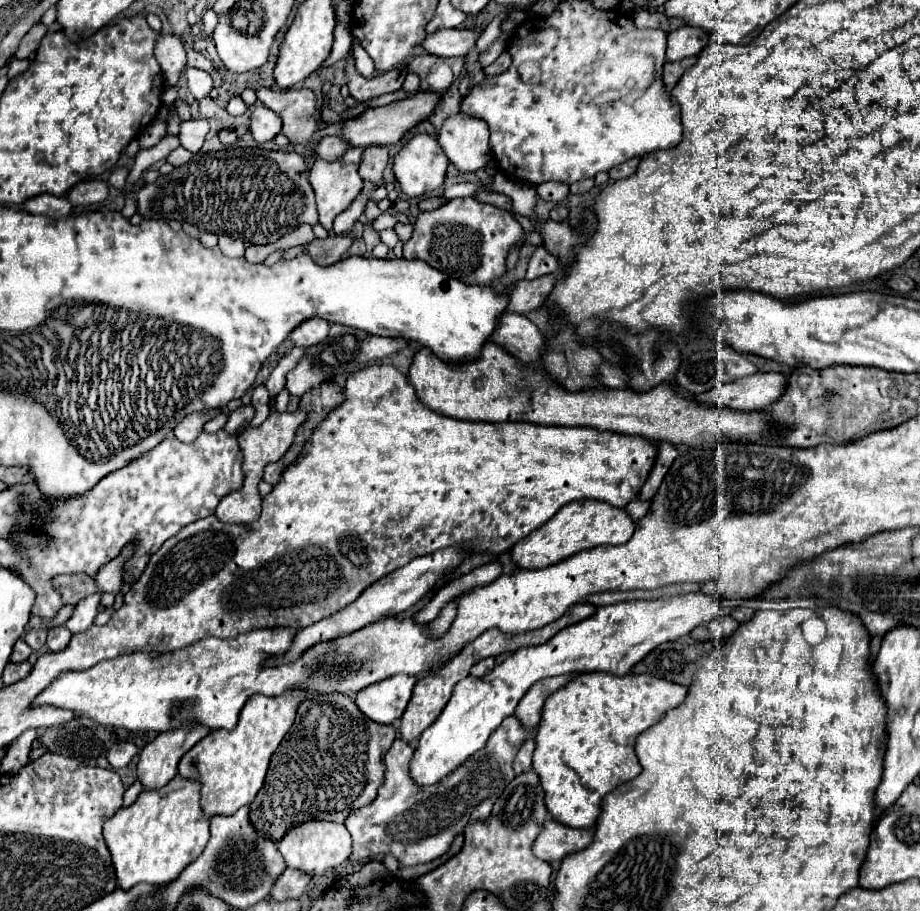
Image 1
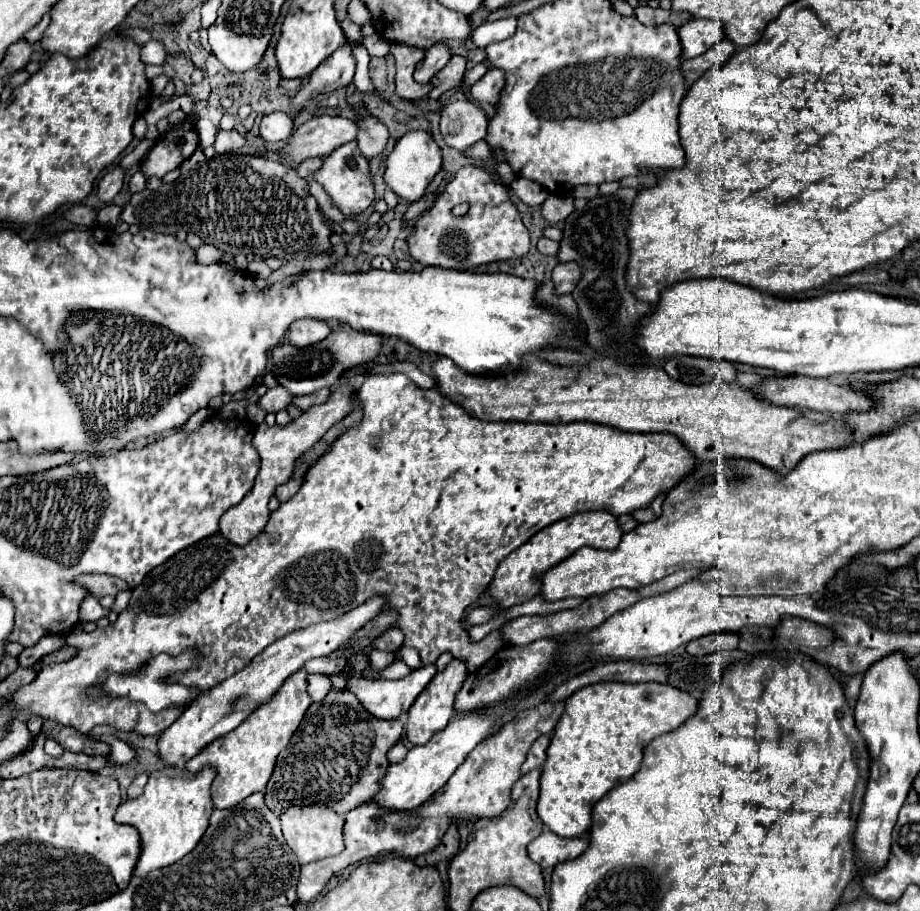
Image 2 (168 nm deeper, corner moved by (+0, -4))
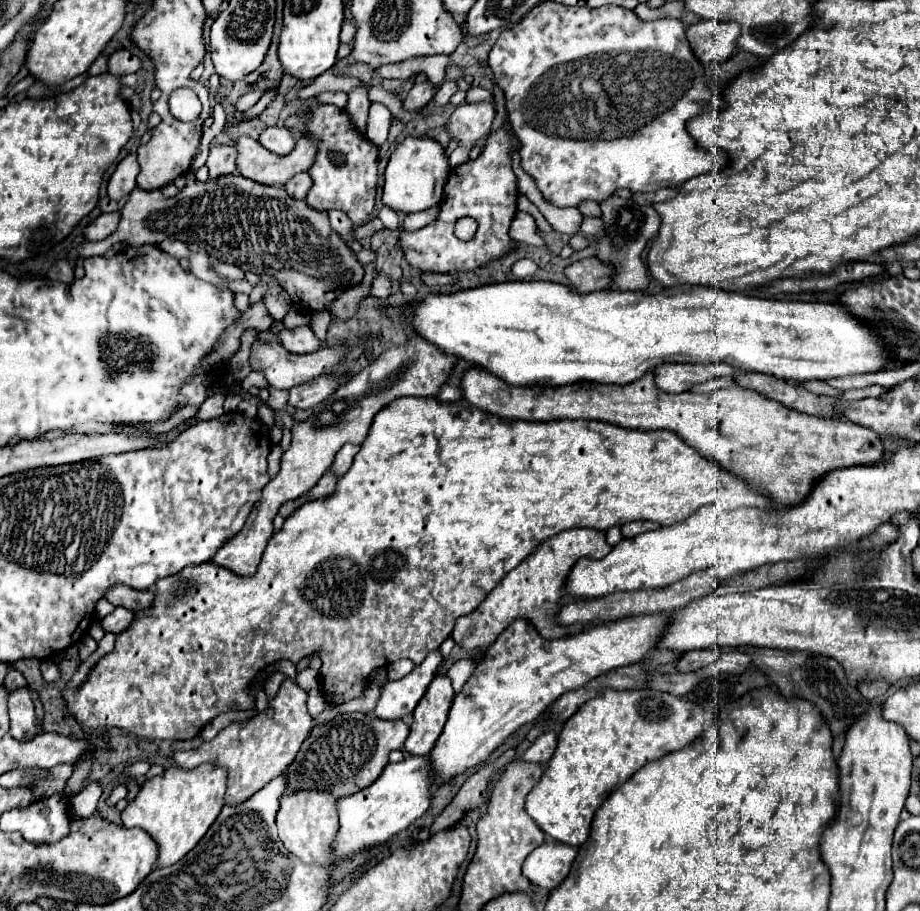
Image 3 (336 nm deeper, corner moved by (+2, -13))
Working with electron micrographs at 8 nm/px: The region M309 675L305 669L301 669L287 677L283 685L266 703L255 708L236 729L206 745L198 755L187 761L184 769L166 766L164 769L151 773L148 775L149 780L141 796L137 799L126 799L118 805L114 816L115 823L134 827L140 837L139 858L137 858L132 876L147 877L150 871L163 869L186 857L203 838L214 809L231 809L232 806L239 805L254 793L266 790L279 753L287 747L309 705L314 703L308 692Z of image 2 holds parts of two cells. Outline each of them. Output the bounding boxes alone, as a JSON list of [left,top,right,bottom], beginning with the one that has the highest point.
[[184,669,314,809],[114,766,215,877]]

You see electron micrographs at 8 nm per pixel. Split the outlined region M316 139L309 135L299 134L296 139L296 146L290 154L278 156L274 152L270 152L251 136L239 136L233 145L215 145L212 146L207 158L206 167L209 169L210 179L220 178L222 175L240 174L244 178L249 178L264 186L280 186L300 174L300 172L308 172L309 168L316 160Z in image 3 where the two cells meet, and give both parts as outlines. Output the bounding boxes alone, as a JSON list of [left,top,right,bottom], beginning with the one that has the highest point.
[[233,133,316,187],[206,145,237,179]]

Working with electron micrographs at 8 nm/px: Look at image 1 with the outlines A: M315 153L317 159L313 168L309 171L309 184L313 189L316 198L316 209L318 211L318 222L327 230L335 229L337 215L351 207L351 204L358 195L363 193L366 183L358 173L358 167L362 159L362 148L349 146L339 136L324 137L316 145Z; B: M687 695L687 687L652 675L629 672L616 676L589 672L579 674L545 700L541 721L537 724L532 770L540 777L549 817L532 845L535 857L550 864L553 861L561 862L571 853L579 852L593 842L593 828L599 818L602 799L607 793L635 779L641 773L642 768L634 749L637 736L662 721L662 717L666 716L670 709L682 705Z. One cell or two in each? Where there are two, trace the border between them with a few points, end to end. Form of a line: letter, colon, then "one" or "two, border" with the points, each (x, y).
A: two, border (350, 146), (340, 157), (334, 160), (329, 161), (317, 158)
B: two, border (549, 817), (567, 826), (575, 828), (590, 827), (592, 829)

